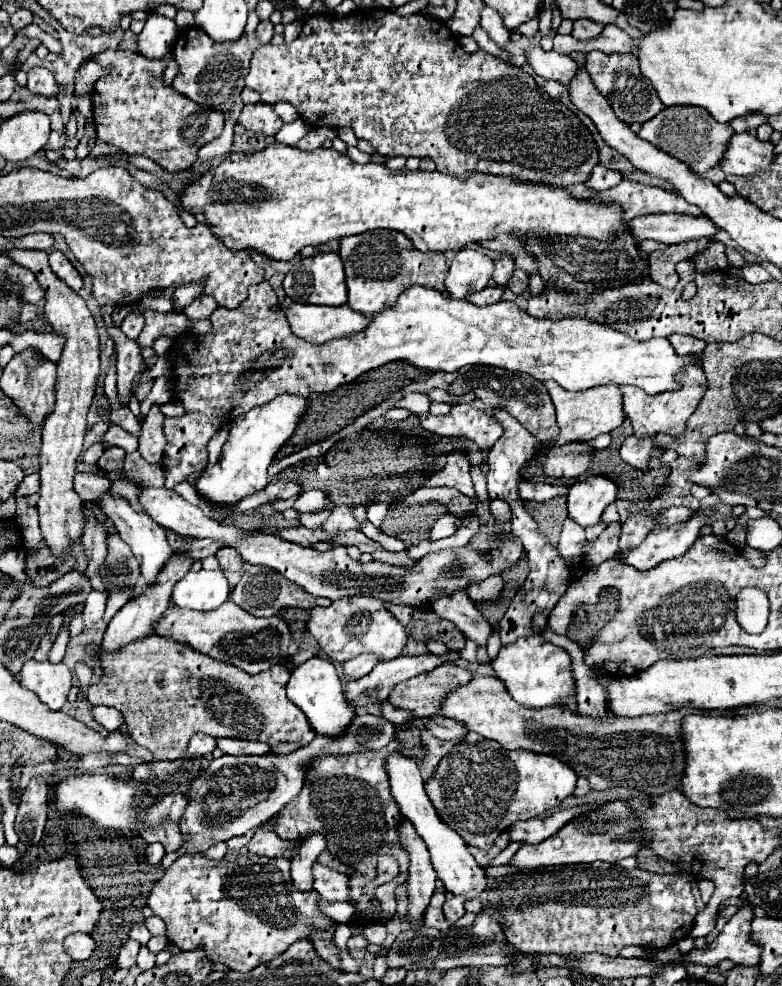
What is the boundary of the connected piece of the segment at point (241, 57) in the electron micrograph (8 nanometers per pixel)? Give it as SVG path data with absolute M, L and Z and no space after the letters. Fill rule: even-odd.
M269 19L261 21L253 33L243 33L235 41L213 41L203 29L197 27L181 29L173 47L173 55L179 65L177 91L207 109L233 111L237 115L241 107L241 91L245 89L245 77L249 73L251 53L259 45L269 43L273 33L275 31Z

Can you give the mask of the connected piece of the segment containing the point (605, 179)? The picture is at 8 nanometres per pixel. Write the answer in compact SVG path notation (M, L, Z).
M599 165L591 171L589 179L583 183L585 187L593 189L593 191L603 191L603 189L609 189L613 185L617 185L621 181L621 173L613 173L611 169L601 169Z

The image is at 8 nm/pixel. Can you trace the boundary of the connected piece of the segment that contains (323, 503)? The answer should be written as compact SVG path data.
M311 489L311 491L303 491L297 495L295 503L293 503L293 509L297 513L319 513L319 511L325 511L329 509L333 503L329 499L329 495L321 489Z

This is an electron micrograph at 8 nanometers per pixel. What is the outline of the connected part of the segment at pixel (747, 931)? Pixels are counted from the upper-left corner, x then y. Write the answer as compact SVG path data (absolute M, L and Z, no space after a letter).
M745 903L723 927L723 931L709 943L705 949L693 949L685 955L687 961L701 965L717 965L723 959L731 959L737 965L759 965L761 963L761 947L757 941L751 941L751 921L755 913L749 903Z

